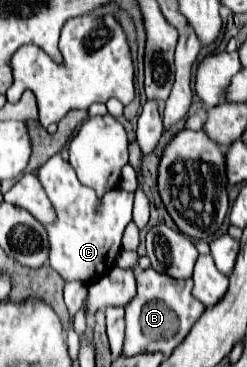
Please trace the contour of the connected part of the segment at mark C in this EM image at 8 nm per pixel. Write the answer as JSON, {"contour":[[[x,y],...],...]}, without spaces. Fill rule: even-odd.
{"contour":[[[60,154],[52,156],[36,172],[36,176],[56,212],[56,220],[52,224],[44,224],[50,244],[48,264],[68,282],[78,280],[84,284],[92,284],[110,268],[114,268],[122,246],[122,232],[132,220],[134,194],[126,190],[108,190],[102,200],[98,200],[90,188],[78,182],[74,168],[70,166],[70,162],[62,160]],[[98,202],[102,204],[100,210],[96,210]]]}

